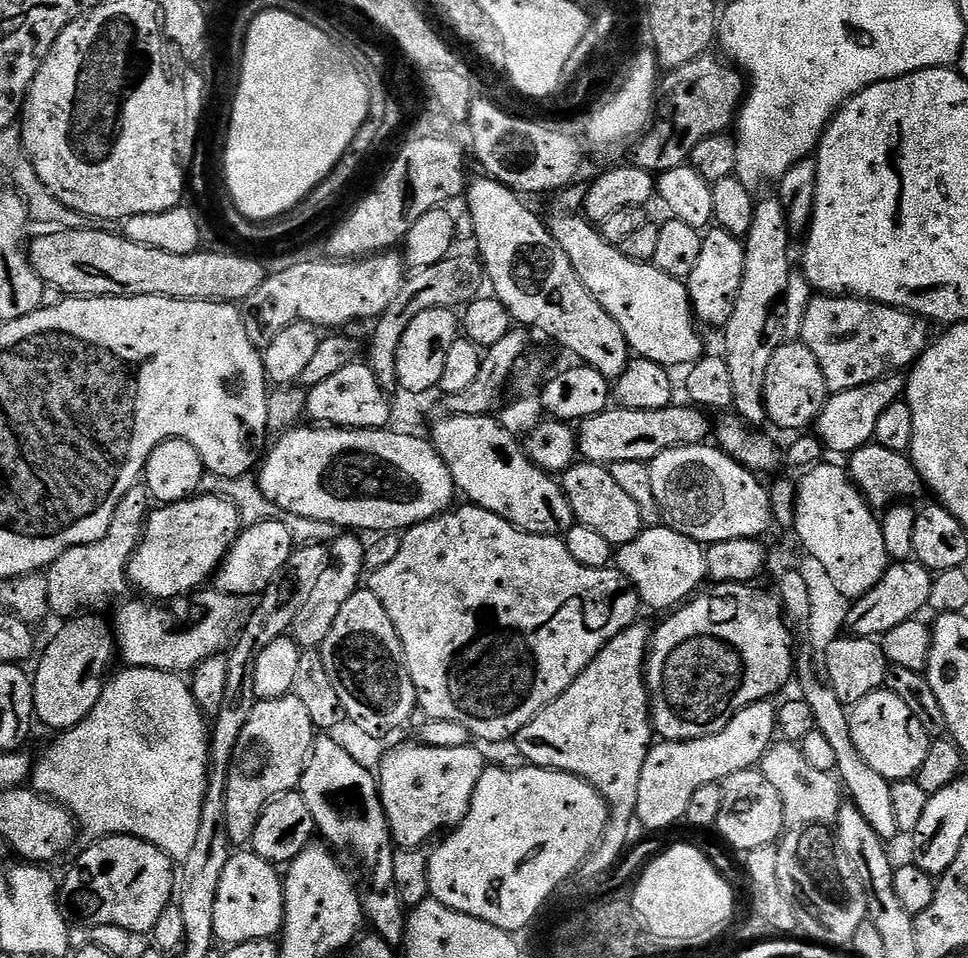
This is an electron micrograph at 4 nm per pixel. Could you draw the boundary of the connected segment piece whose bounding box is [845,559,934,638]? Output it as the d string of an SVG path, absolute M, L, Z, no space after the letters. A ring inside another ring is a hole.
M915 560L899 561L889 565L874 590L855 601L849 610L845 627L856 636L878 638L899 623L915 619L929 602L933 586L933 573Z

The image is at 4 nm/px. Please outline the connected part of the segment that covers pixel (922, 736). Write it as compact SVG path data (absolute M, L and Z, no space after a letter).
M887 690L871 692L862 698L862 702L851 705L850 738L854 738L854 746L858 746L858 754L870 762L882 778L893 782L911 780L922 770L928 756L930 738L926 730L922 730L922 722L910 714L906 702L898 698L898 694L890 694Z

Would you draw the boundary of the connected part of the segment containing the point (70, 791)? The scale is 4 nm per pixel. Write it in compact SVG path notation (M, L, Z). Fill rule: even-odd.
M125 667L116 677L105 683L100 692L98 702L90 714L77 728L70 728L59 733L60 736L44 753L40 760L35 761L30 784L41 796L47 796L49 800L55 800L63 808L71 812L76 820L79 831L84 832L88 838L103 838L105 836L137 836L139 840L150 842L158 846L166 855L172 857L173 861L183 862L186 854L194 847L194 841L198 838L198 822L202 818L202 802L206 798L208 789L208 770L210 767L210 724L206 719L204 711L194 702L191 683L183 675L175 672L163 672L153 668L130 668Z

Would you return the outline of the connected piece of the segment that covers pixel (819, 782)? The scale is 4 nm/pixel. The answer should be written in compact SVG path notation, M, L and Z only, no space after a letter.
M773 743L758 768L781 795L784 823L789 829L803 828L809 824L828 826L835 821L842 803L842 785L833 773L814 770L797 745Z

